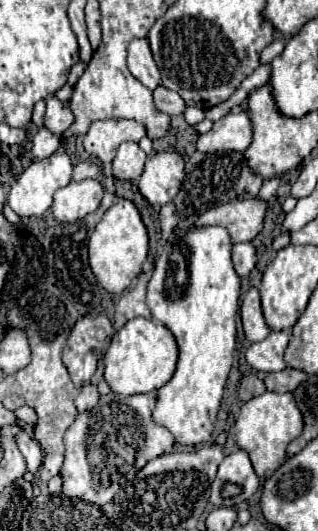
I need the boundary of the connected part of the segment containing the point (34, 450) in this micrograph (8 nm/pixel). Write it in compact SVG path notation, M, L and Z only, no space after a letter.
M19 431L17 435L17 445L19 445L19 451L25 455L27 459L27 469L37 473L39 465L41 465L41 459L43 459L43 453L41 453L41 447L35 439L31 439L25 431Z

